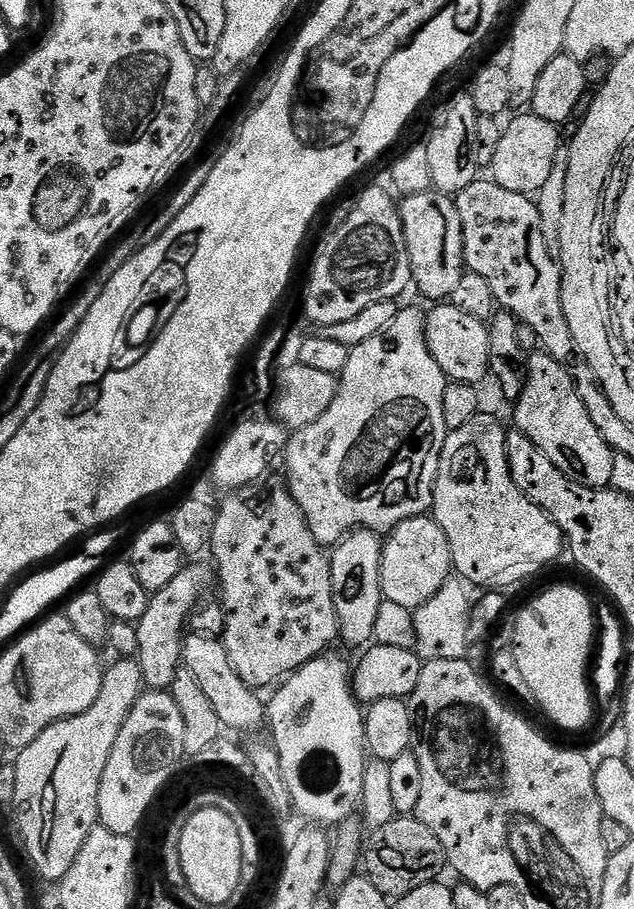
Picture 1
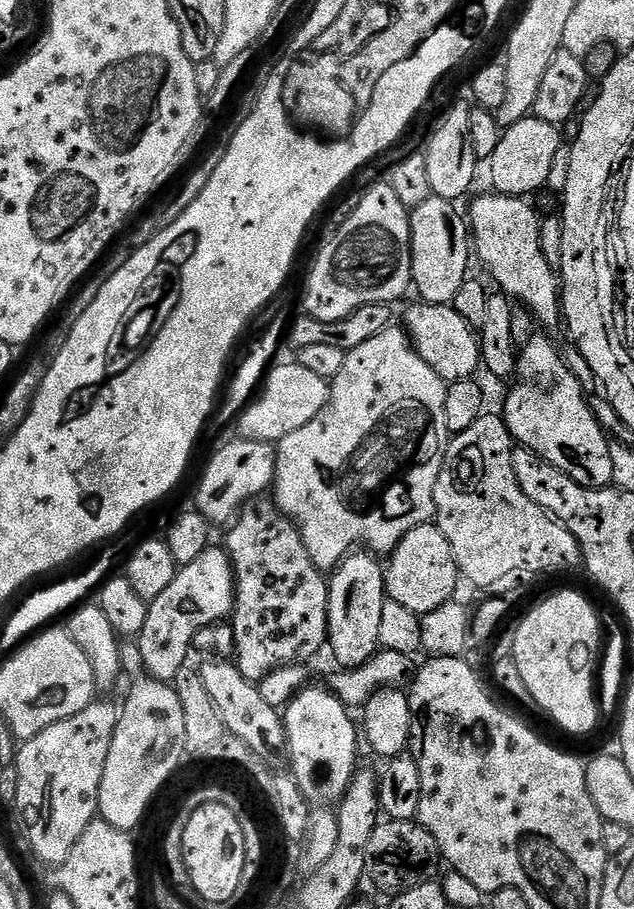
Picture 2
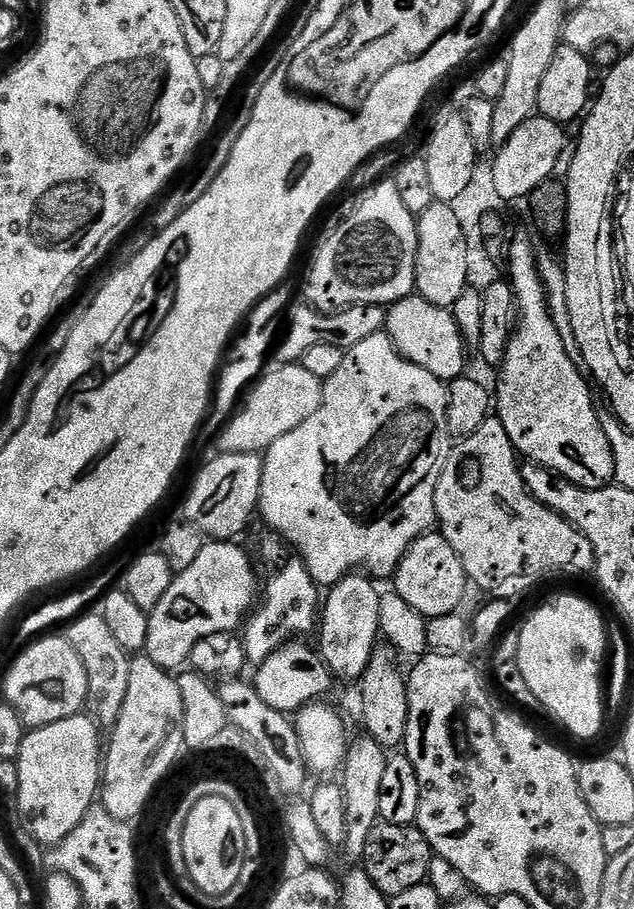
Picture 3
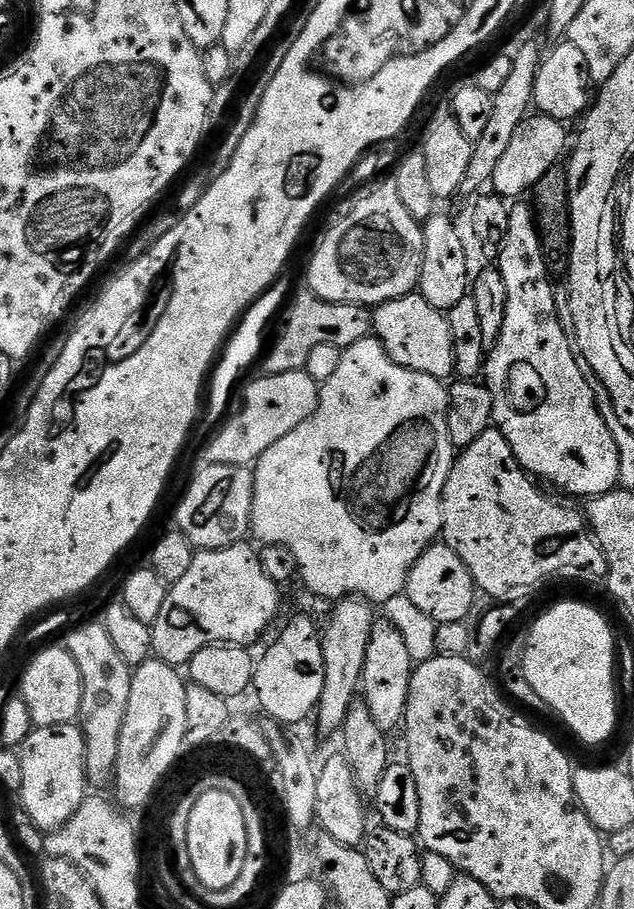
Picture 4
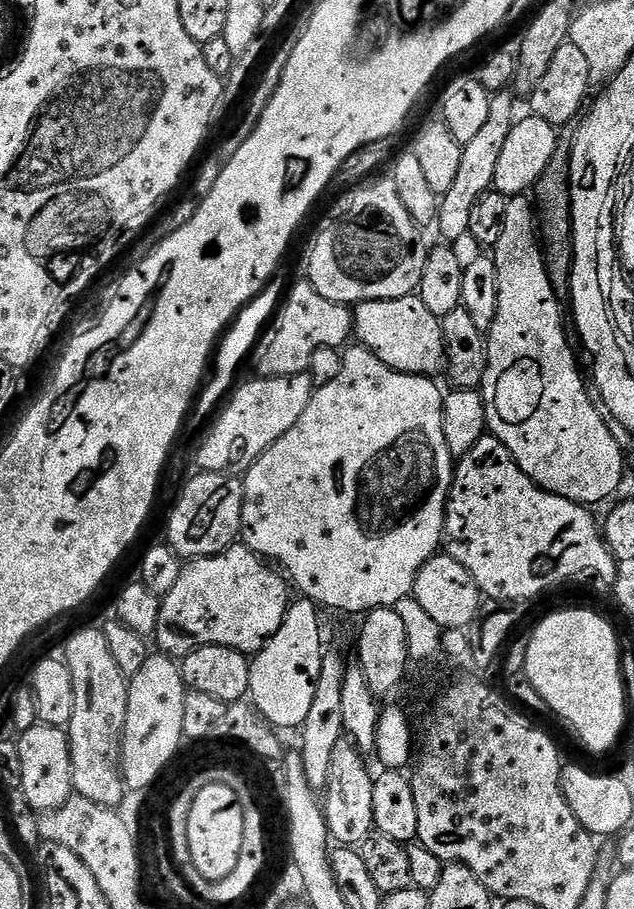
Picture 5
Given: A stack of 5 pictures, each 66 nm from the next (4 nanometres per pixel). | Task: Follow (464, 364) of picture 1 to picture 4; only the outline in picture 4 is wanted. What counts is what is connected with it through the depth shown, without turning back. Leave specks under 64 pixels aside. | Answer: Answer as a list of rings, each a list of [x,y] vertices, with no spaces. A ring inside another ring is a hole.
[[[409,294],[397,300],[387,300],[385,304],[375,305],[372,312],[372,330],[377,340],[384,345],[386,354],[398,366],[406,366],[406,370],[414,370],[418,374],[430,374],[430,378],[438,378],[442,381],[449,379],[455,373],[454,366],[454,346],[452,345],[452,335],[445,313],[434,310],[426,298],[419,294]]]

